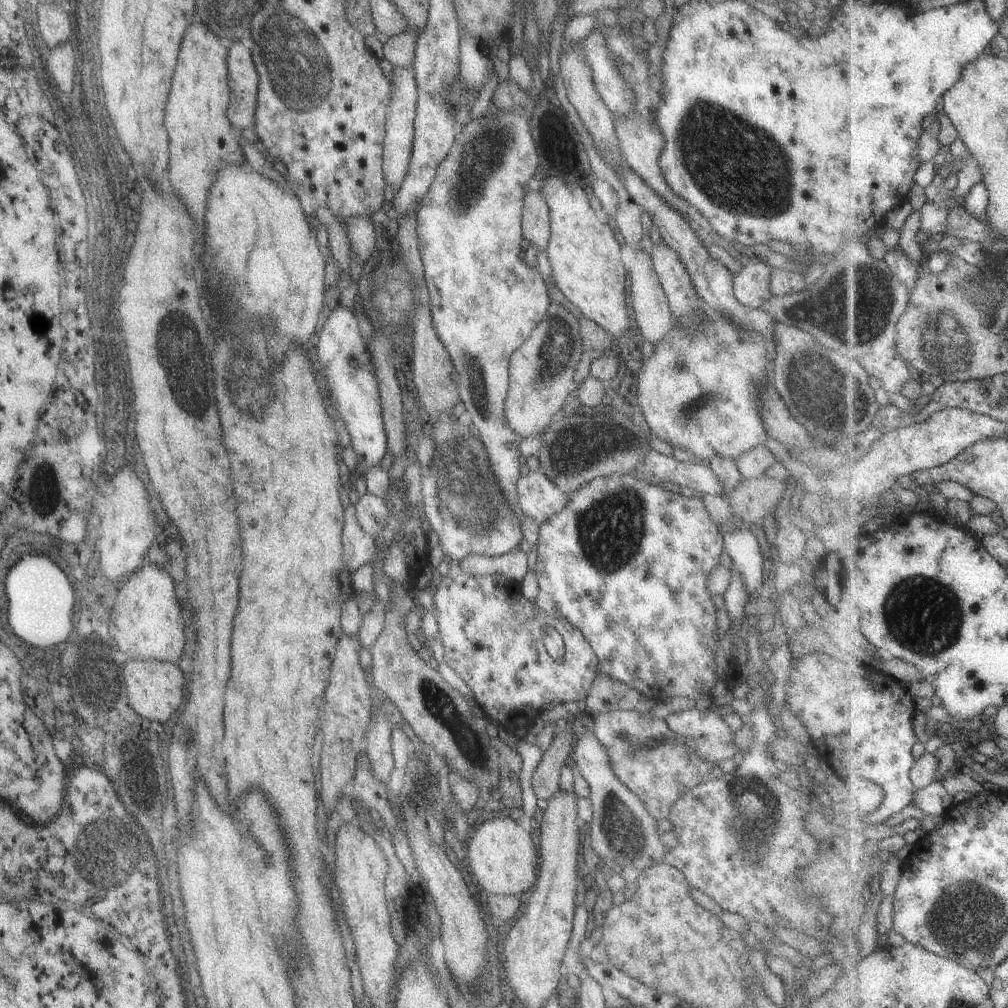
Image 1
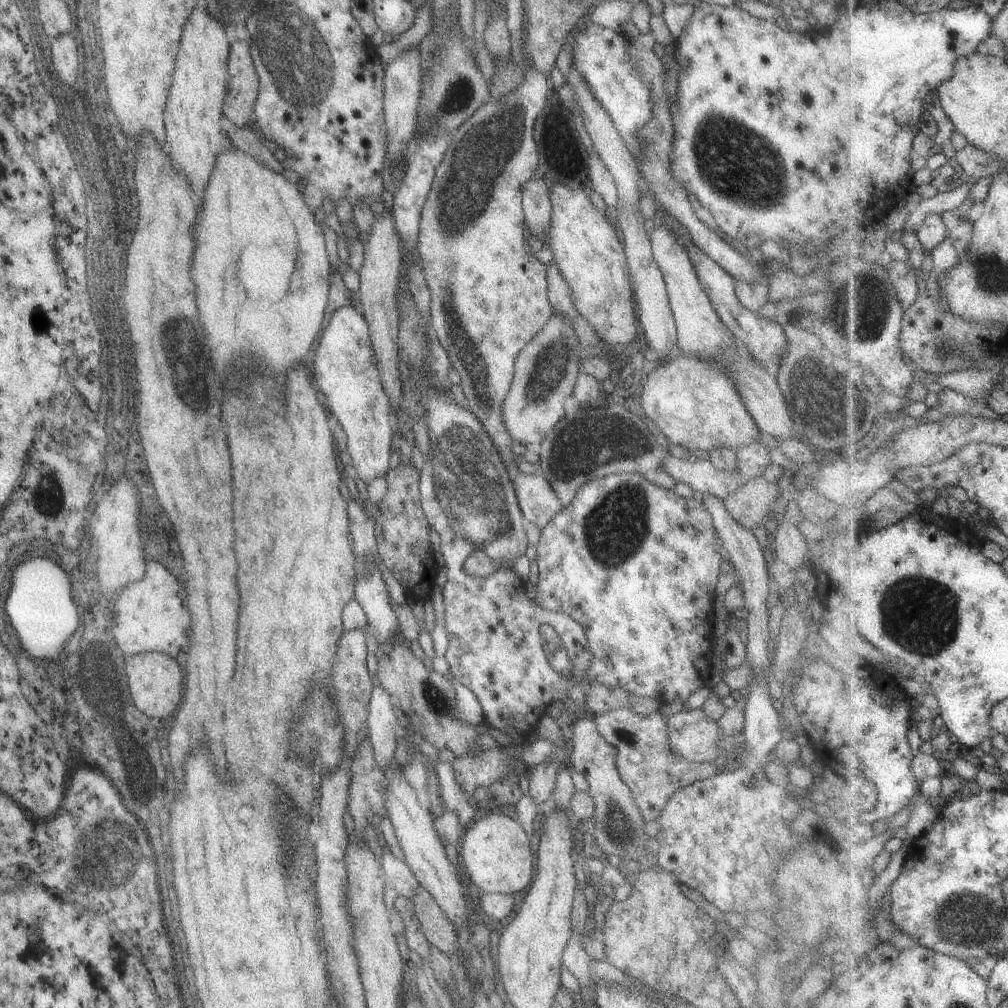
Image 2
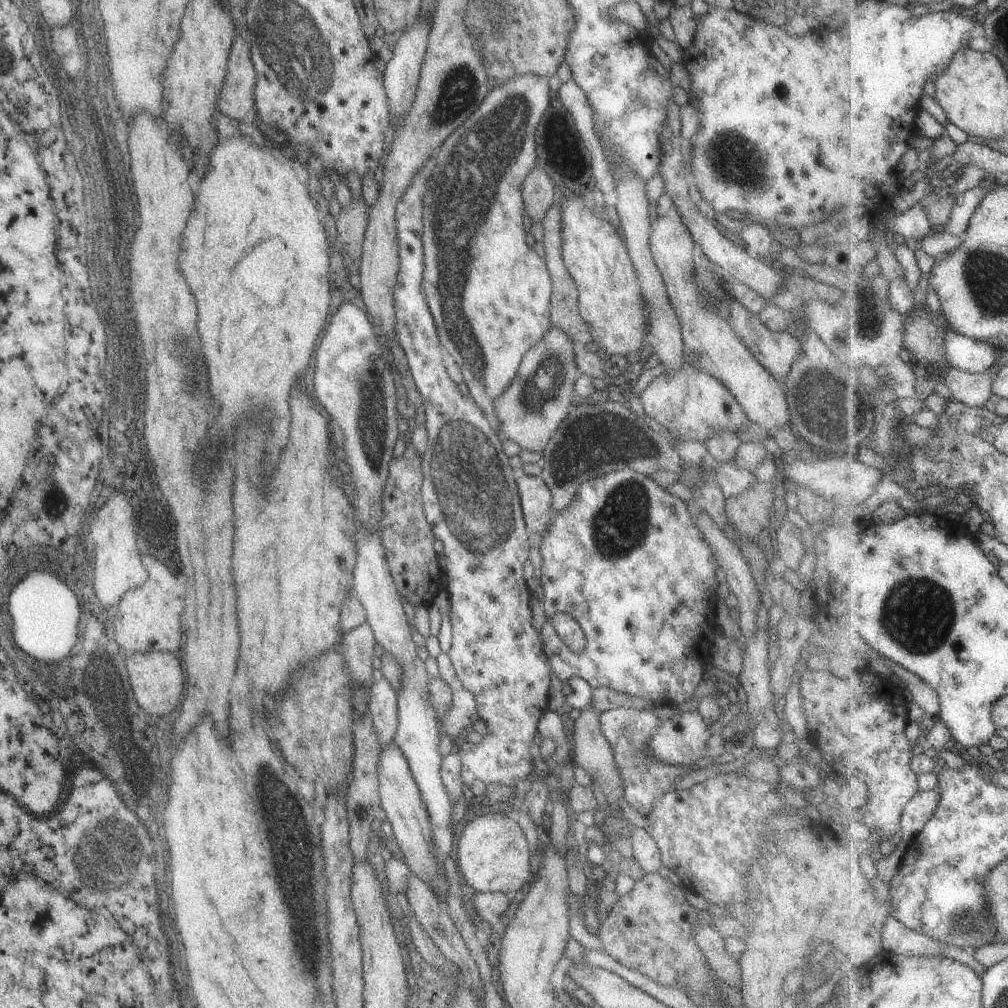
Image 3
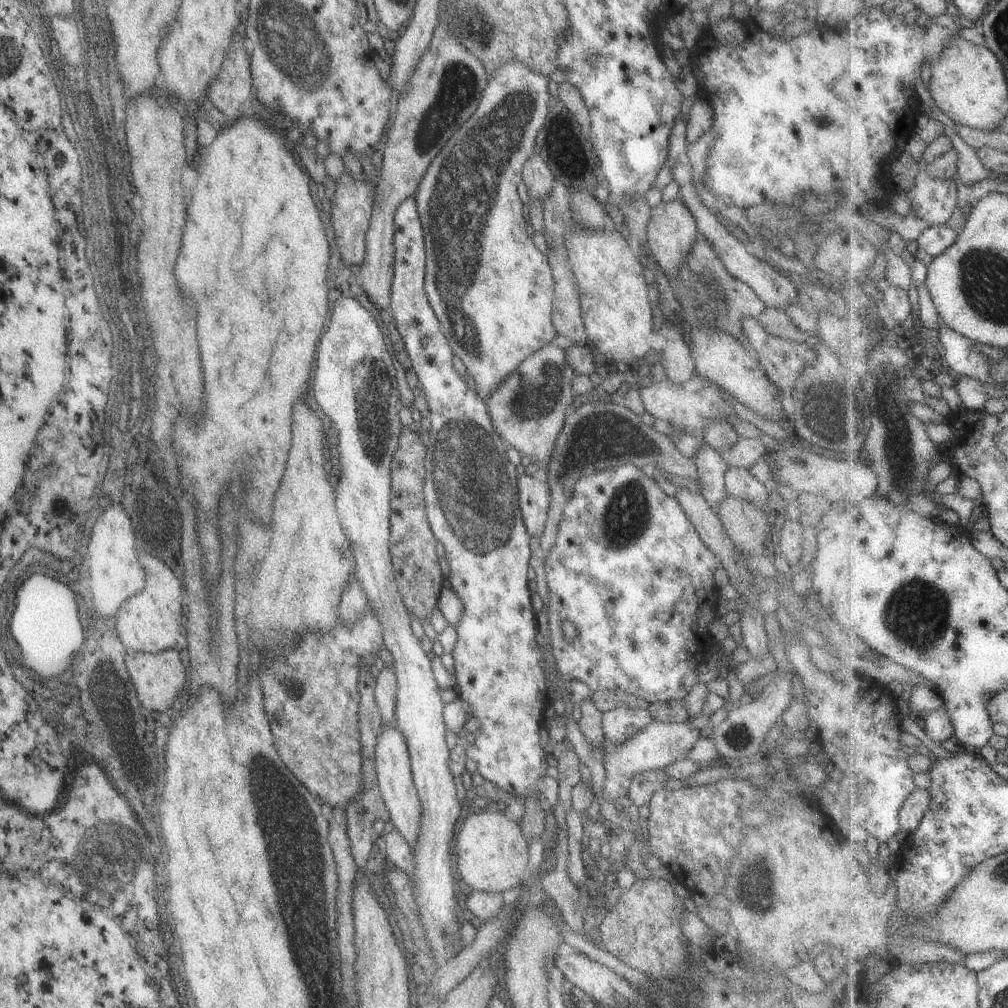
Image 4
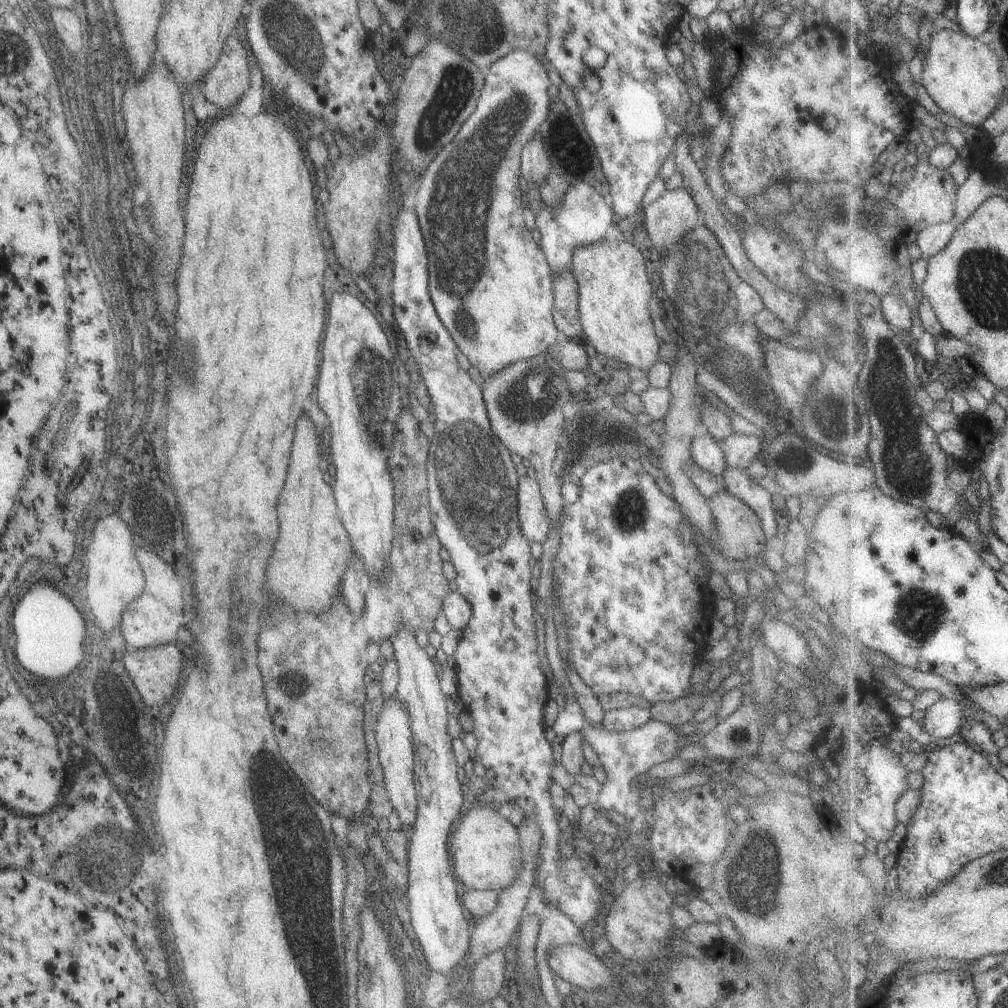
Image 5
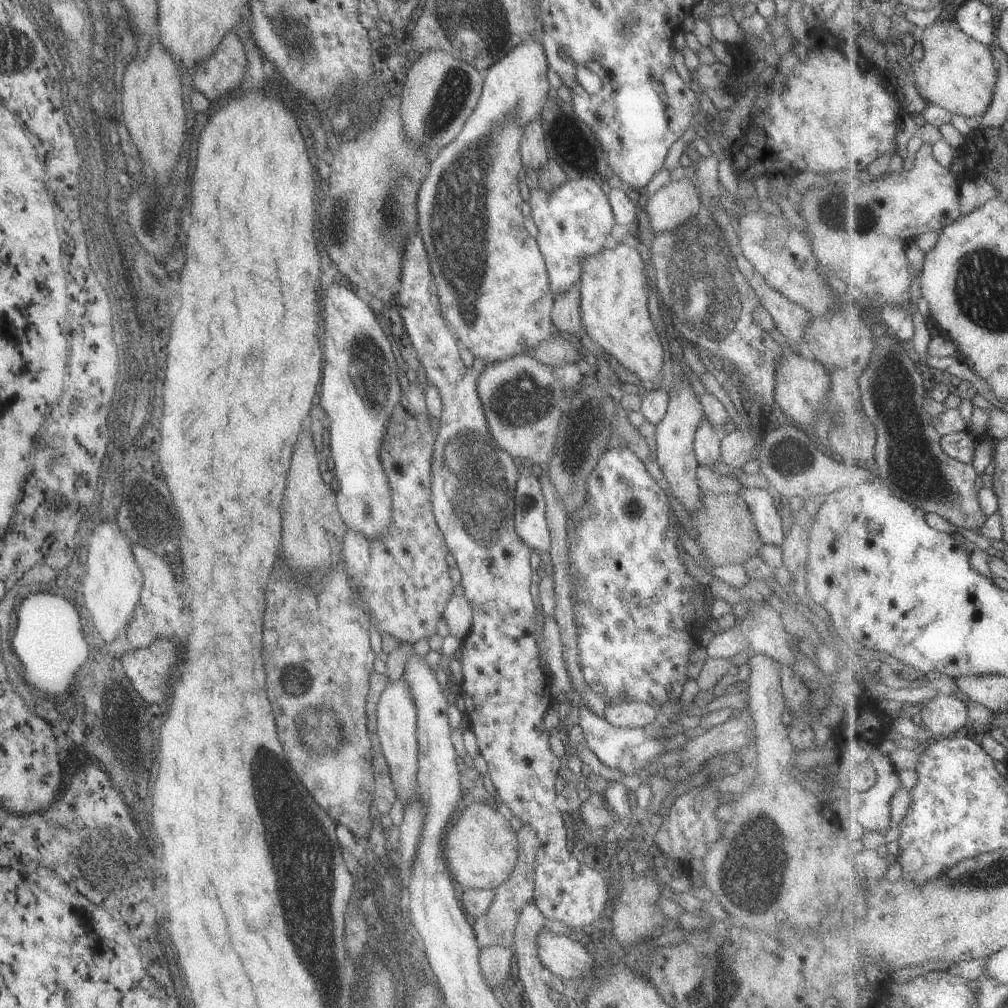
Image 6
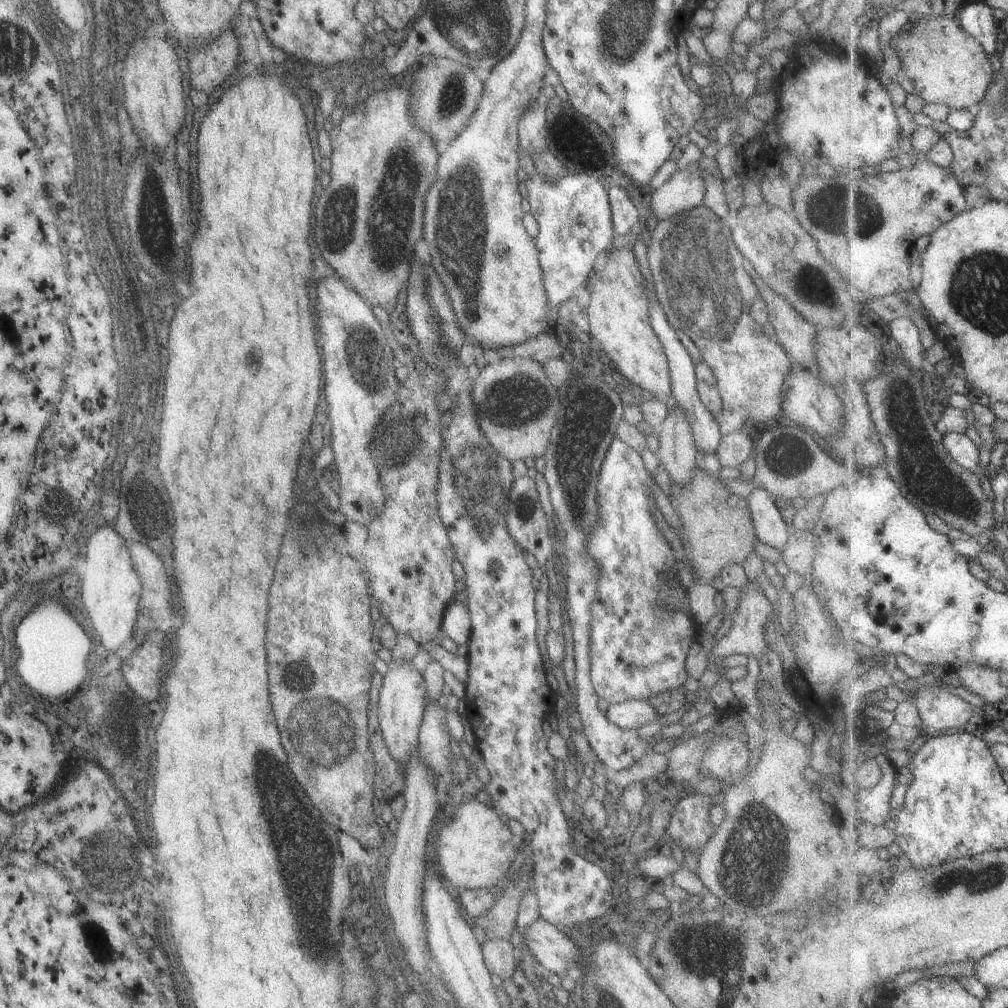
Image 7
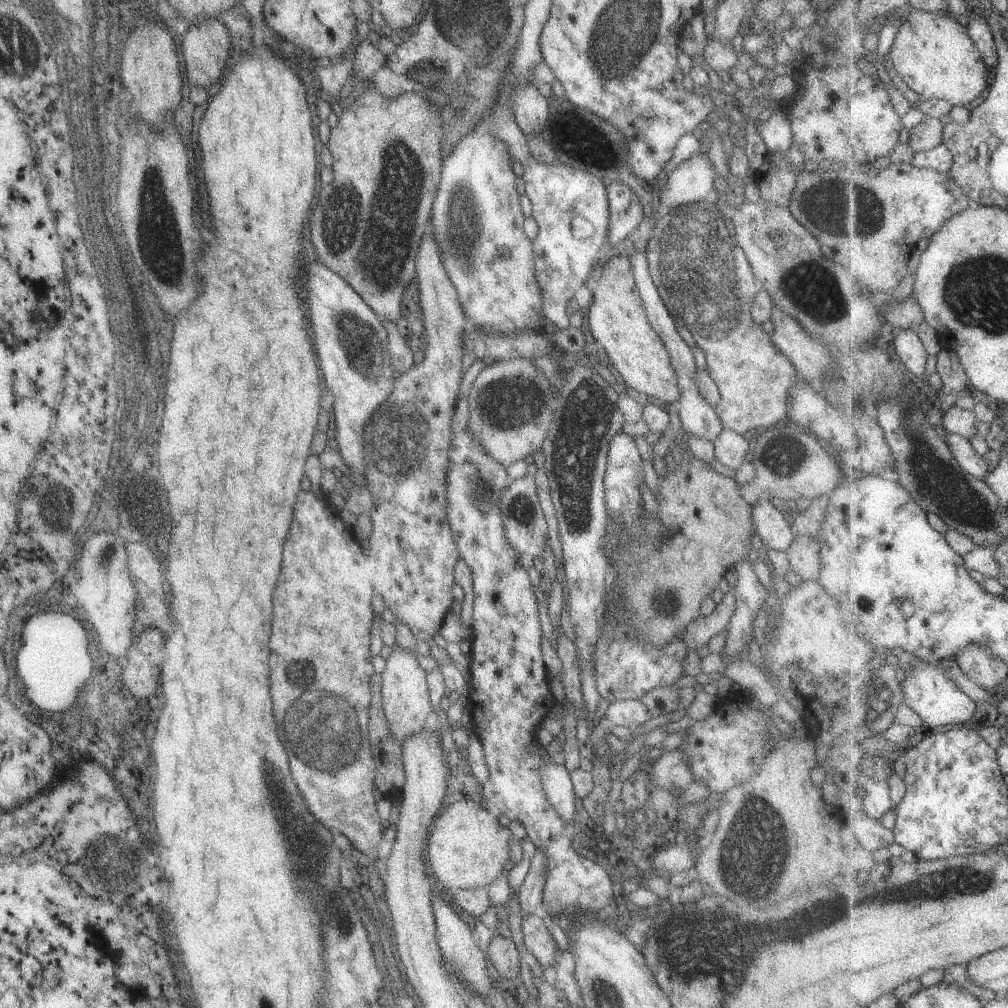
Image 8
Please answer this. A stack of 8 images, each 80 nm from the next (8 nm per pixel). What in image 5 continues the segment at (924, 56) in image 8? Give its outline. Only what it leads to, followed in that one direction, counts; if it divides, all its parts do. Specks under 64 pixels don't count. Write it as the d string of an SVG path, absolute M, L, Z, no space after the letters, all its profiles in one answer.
M940 29L931 34L927 58L922 72L922 87L941 110L971 127L980 128L983 122L1007 98L1001 78L1001 64L993 49L980 39Z

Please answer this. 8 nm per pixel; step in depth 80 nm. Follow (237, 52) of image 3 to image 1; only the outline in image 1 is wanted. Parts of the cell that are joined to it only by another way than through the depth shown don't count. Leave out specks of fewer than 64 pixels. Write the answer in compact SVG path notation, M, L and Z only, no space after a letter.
M233 41L226 52L227 84L230 92L226 117L238 131L254 124L254 106L258 91L258 76L251 50Z

